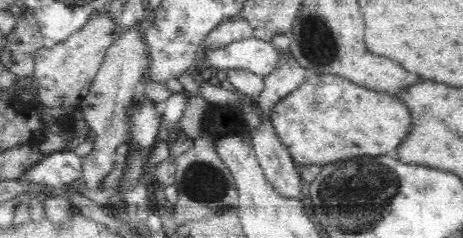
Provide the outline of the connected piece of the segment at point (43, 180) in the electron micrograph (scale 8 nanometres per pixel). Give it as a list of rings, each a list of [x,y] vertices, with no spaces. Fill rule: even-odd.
[[[70,150],[45,154],[16,181],[44,187],[69,186],[83,177],[81,157]]]

